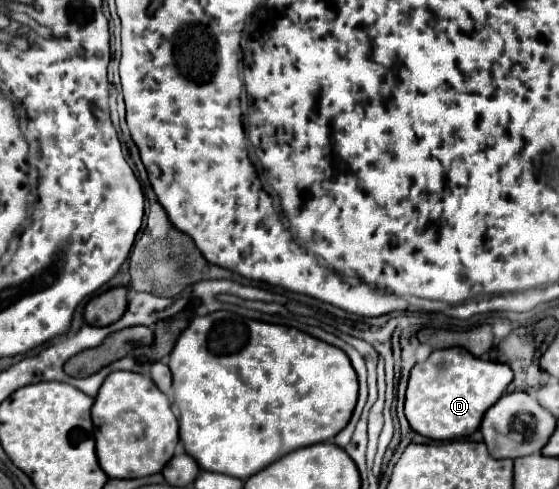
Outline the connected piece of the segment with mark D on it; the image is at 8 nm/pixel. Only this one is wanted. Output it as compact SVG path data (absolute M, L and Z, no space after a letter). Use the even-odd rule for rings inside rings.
M463 347L433 351L427 361L417 363L411 369L409 387L407 387L407 401L405 401L405 417L407 417L413 431L417 431L429 439L435 439L435 441L467 437L477 431L477 427L483 419L483 413L503 395L503 391L507 389L511 379L513 379L513 371L507 365L477 359Z

